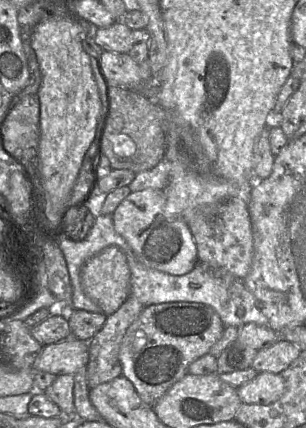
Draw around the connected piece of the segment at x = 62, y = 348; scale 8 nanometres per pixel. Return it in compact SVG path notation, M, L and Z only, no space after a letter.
M68 337L57 343L43 346L34 363L34 370L55 375L75 375L87 367L89 362L89 342Z

